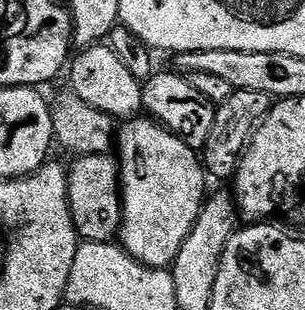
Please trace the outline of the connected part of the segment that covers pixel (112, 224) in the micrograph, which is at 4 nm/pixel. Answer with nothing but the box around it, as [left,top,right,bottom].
[67,153,123,244]

